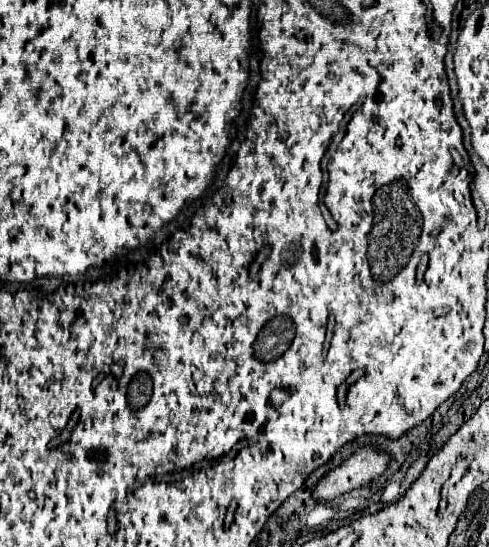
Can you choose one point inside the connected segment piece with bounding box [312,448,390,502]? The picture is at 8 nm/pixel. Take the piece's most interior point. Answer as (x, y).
(361, 468)

